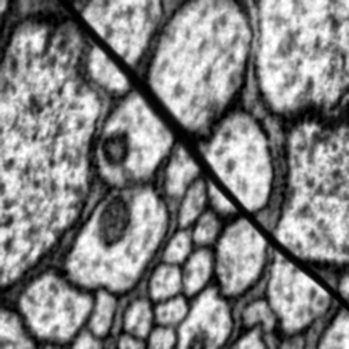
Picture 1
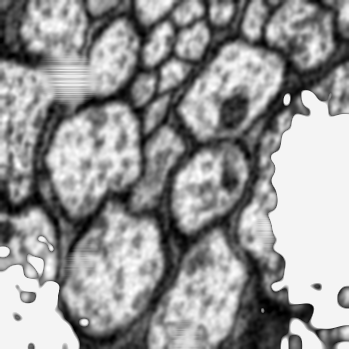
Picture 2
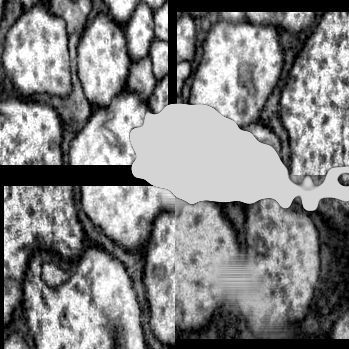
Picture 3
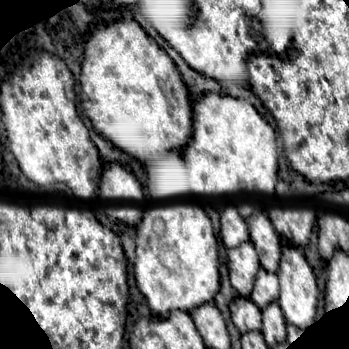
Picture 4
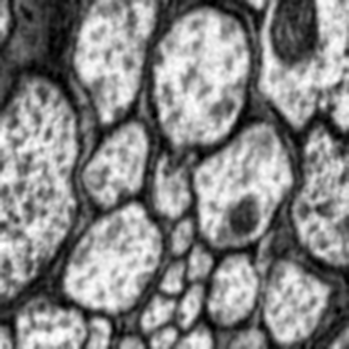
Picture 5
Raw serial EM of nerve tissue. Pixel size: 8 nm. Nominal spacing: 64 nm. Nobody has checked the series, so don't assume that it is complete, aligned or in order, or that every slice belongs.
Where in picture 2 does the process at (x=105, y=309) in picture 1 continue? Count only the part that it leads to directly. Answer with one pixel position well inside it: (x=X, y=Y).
(x=251, y=26)

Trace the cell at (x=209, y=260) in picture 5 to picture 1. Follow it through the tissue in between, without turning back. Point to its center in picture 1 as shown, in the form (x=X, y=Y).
(x=206, y=232)

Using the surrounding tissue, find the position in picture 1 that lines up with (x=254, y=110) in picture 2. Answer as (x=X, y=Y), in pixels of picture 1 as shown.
(x=95, y=226)

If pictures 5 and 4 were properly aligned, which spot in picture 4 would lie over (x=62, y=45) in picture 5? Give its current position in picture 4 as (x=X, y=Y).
(x=6, y=167)

